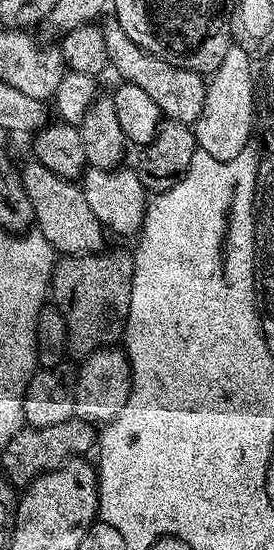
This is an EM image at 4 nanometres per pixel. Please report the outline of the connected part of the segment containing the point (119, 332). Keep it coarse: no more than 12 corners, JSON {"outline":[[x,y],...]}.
{"outline":[[128,250],[54,266],[51,299],[69,351],[86,357],[124,336]]}

